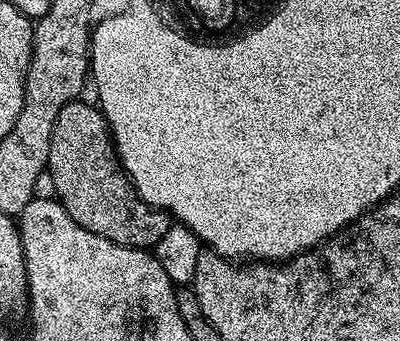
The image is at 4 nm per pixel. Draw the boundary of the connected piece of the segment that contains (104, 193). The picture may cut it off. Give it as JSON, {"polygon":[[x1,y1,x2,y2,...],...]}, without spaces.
{"polygon":[[78,99,59,111,55,131,51,131,47,171,55,183,56,200,79,227,87,227,87,231,103,235,111,243,146,251,167,235,171,224,169,214,154,209,137,196,117,157,109,125,96,104,88,105,85,99]]}

